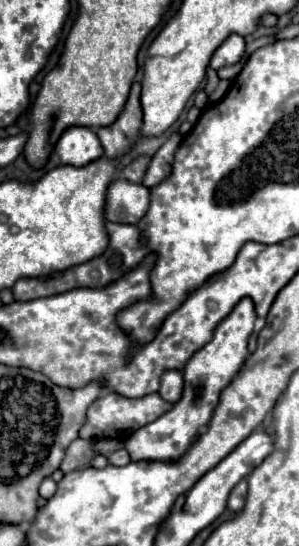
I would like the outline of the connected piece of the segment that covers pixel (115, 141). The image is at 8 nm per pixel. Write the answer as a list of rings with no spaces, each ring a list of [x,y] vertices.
[[[134,83],[128,95],[128,101],[120,113],[120,117],[108,125],[100,127],[96,133],[104,147],[106,157],[124,155],[130,145],[138,139],[142,125],[142,109],[140,109],[140,83]]]

